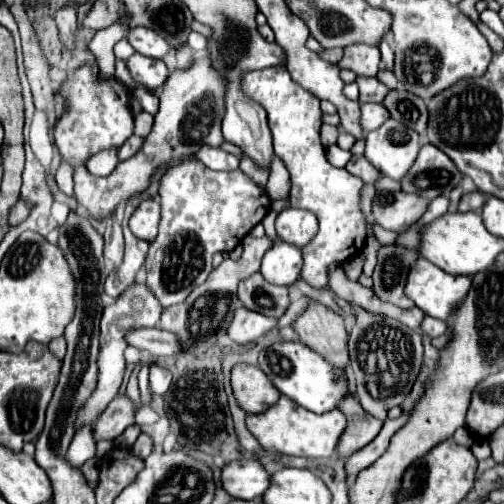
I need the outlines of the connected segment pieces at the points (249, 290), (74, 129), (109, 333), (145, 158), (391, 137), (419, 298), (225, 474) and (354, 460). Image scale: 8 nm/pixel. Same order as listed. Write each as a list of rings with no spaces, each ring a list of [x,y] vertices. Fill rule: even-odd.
[[[253,273],[251,277],[243,279],[239,283],[237,295],[239,295],[239,301],[245,303],[247,309],[259,311],[259,313],[263,313],[267,317],[275,317],[275,319],[279,319],[291,303],[289,295],[287,295],[287,287],[267,283],[261,273]]]
[[[83,65],[81,69],[75,71],[75,79],[67,79],[61,93],[65,95],[69,109],[67,113],[57,121],[55,125],[55,143],[59,147],[59,153],[63,157],[63,161],[69,161],[73,167],[85,163],[89,157],[93,157],[95,153],[109,149],[109,147],[119,147],[123,145],[131,135],[133,135],[133,115],[131,115],[131,107],[129,107],[129,89],[119,83],[117,79],[105,79],[103,75],[93,77],[91,65]]]
[[[133,283],[133,287],[127,287],[125,293],[121,293],[113,305],[105,307],[101,317],[101,349],[99,349],[99,379],[97,387],[91,393],[91,399],[87,399],[87,407],[83,407],[83,415],[79,415],[79,423],[75,423],[75,431],[79,431],[83,425],[89,425],[117,395],[123,371],[125,371],[125,357],[123,351],[127,349],[125,335],[133,327],[155,327],[159,317],[163,313],[163,307],[159,307],[159,301],[155,295],[151,295],[151,289],[145,283]]]
[[[209,57],[195,59],[187,69],[175,69],[167,79],[167,87],[159,91],[159,113],[155,115],[153,131],[145,137],[143,147],[131,159],[121,161],[107,177],[95,177],[87,171],[85,165],[79,167],[79,171],[75,171],[75,199],[89,209],[93,219],[105,219],[119,203],[143,191],[149,185],[149,177],[161,163],[169,163],[181,157],[191,159],[201,145],[221,147],[225,141],[221,135],[225,87],[227,81],[211,67]]]
[[[387,119],[365,137],[365,159],[383,175],[399,181],[417,159],[419,135],[395,119]]]
[[[419,257],[407,275],[405,295],[427,315],[447,321],[453,307],[467,295],[471,277],[449,275],[431,261]]]
[[[257,459],[231,461],[221,469],[221,487],[233,499],[255,501],[269,487],[269,473]]]
[[[403,411],[403,415],[401,415],[399,419],[387,419],[387,421],[383,423],[383,429],[379,431],[379,435],[377,435],[367,447],[359,449],[357,453],[353,453],[353,455],[347,459],[347,475],[349,475],[349,473],[359,473],[359,471],[363,471],[363,469],[367,469],[369,465],[373,465],[373,463],[385,453],[391,437],[395,435],[395,431],[397,431],[399,427],[403,427],[403,423],[407,421],[407,417],[409,417],[409,411]]]

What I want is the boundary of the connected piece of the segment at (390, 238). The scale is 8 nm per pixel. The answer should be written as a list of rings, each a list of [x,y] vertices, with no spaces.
[[[373,225],[373,235],[375,235],[375,239],[377,239],[381,245],[385,245],[385,243],[393,243],[393,241],[397,239],[397,233],[387,231],[387,229],[379,227],[379,225]]]

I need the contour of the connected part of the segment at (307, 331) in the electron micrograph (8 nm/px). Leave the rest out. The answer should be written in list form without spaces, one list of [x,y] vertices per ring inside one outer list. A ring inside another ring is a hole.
[[[311,301],[307,311],[293,323],[293,329],[311,351],[323,355],[337,367],[347,367],[347,331],[343,319],[325,305]]]

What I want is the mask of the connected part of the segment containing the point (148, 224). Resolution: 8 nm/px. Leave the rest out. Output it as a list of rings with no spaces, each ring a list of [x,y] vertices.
[[[153,199],[141,201],[129,219],[129,229],[133,231],[135,237],[151,241],[157,235],[157,225],[159,225],[159,203]]]

